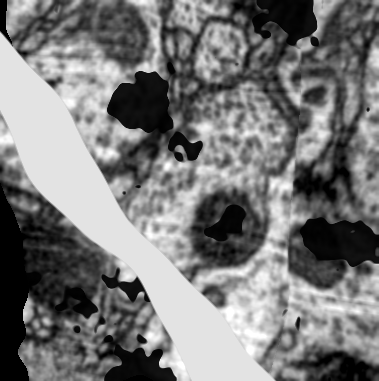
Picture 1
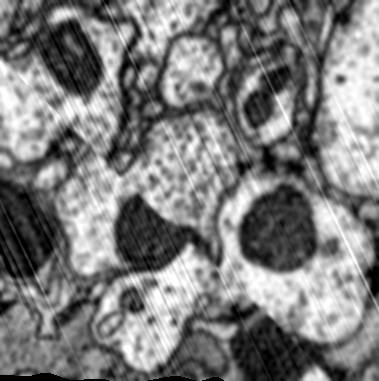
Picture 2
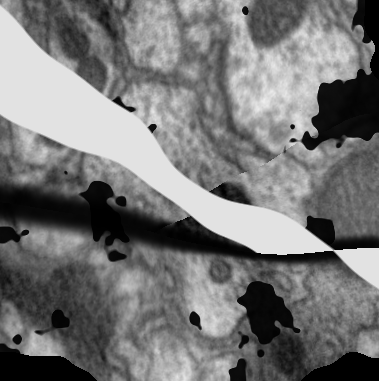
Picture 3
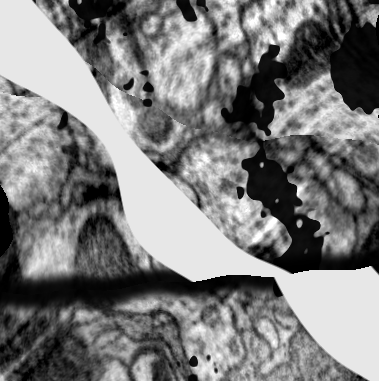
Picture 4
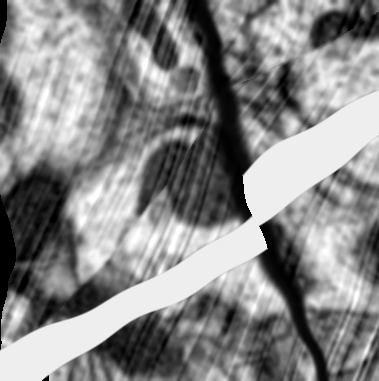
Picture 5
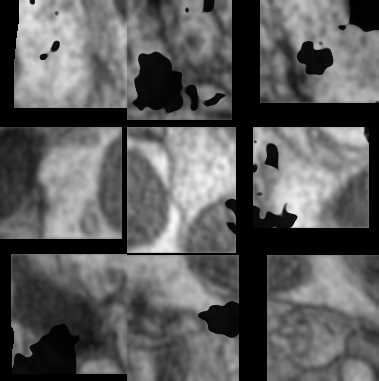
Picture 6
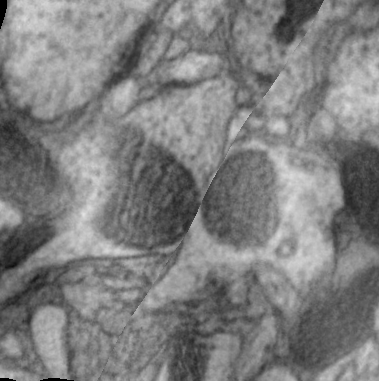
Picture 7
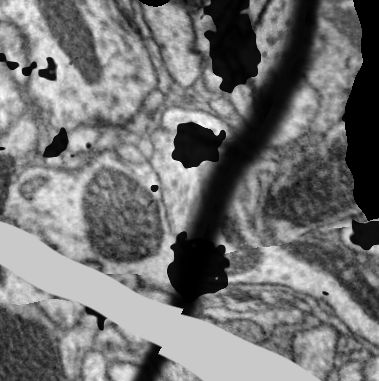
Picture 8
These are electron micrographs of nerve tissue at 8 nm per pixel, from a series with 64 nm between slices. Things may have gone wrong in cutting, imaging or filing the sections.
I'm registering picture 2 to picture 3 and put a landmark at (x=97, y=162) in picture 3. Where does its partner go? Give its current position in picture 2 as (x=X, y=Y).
(x=224, y=149)

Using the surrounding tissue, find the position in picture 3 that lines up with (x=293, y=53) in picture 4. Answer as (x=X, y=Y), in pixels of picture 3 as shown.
(x=262, y=5)

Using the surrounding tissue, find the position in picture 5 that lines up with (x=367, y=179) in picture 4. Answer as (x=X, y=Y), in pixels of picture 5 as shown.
(x=369, y=189)

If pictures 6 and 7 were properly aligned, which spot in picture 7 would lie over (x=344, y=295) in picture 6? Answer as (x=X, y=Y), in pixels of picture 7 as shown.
(x=70, y=243)

